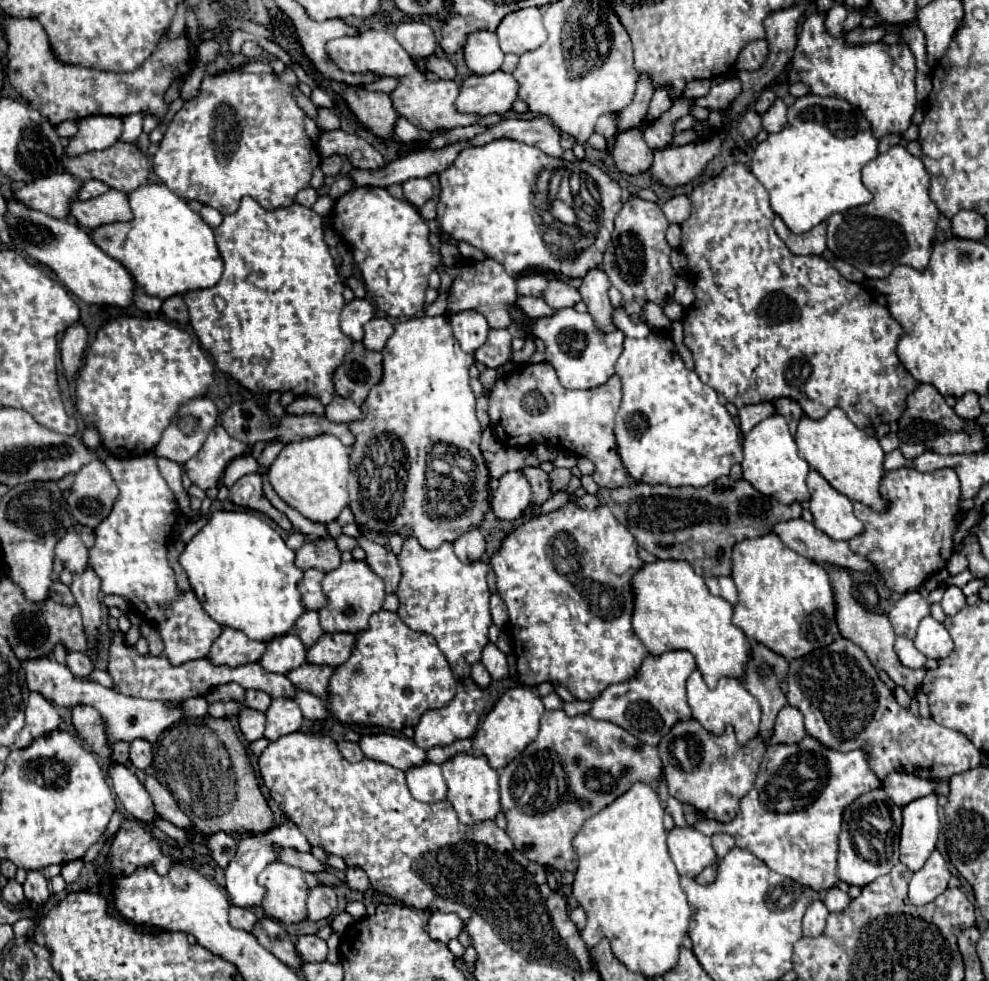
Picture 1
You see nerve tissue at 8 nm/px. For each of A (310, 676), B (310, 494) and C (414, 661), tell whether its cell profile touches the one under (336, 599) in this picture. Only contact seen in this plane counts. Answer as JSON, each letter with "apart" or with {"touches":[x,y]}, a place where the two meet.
{"A":"apart","B":"apart","C":{"touches":[369,621]}}

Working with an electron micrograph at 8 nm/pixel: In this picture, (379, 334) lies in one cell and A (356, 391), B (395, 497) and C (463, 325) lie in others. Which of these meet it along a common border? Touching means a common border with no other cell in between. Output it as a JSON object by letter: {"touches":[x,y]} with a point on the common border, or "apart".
{"A":{"touches":[369,348]},"B":{"touches":[388,338]},"C":"apart"}

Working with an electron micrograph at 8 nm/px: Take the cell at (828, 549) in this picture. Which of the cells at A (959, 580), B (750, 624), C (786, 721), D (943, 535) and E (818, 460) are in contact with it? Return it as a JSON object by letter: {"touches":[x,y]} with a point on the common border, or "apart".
{"A":"apart","B":{"touches":[795,550]},"C":"apart","D":{"touches":[861,555]},"E":"apart"}

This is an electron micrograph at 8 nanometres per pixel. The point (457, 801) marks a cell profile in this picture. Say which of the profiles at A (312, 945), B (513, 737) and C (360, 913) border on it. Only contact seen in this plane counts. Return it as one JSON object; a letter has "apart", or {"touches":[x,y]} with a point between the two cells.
{"A":"apart","B":{"touches":[486,760]},"C":"apart"}

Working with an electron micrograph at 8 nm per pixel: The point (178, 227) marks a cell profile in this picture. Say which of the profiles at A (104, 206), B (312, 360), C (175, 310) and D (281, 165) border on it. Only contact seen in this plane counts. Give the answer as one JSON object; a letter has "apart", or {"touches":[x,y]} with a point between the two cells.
{"A":{"touches":[119,221]},"B":{"touches":[222,271]},"C":{"touches":[172,295]},"D":{"touches":[174,192]}}

